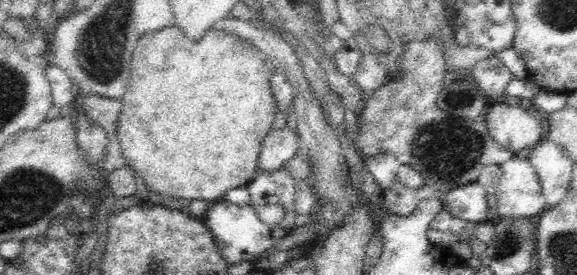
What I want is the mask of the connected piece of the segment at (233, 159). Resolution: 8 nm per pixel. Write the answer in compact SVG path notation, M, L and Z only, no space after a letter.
M174 24L143 34L136 43L131 58L128 90L121 98L124 108L122 108L122 114L118 118L117 125L117 137L122 144L122 152L126 162L136 170L136 174L140 172L144 176L144 182L146 182L148 190L152 190L150 193L161 195L164 198L172 196L172 198L188 198L189 201L214 202L223 200L229 190L247 187L247 184L258 174L259 155L264 138L273 130L272 123L279 112L274 93L272 93L269 85L275 66L255 46L242 40L239 36L226 32L221 26L207 30L206 34L200 37L200 40L190 40L190 38L186 38L183 30Z

